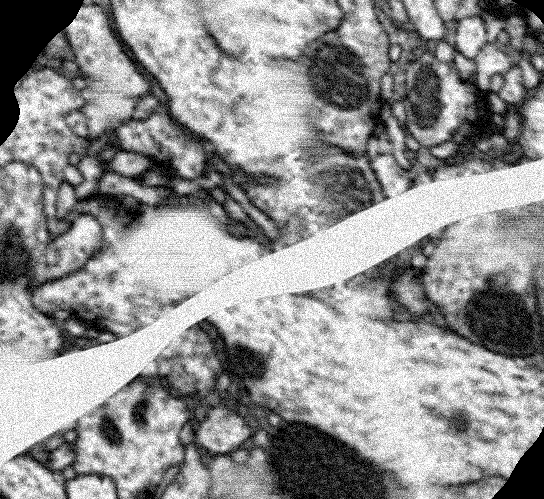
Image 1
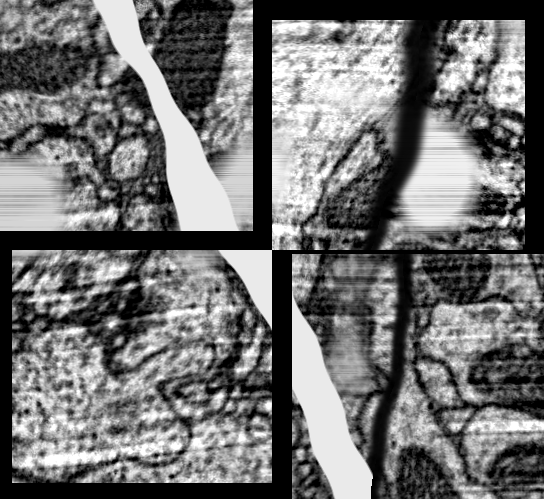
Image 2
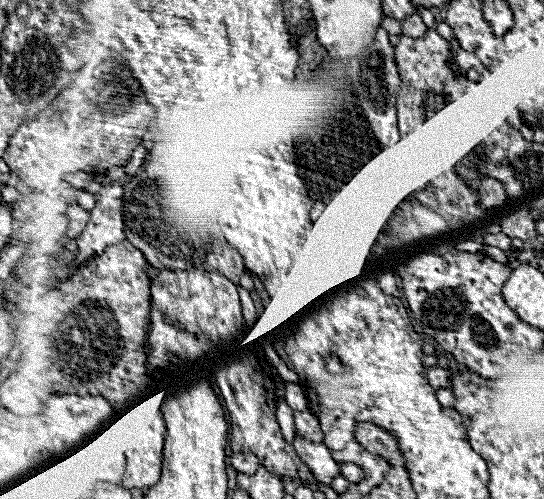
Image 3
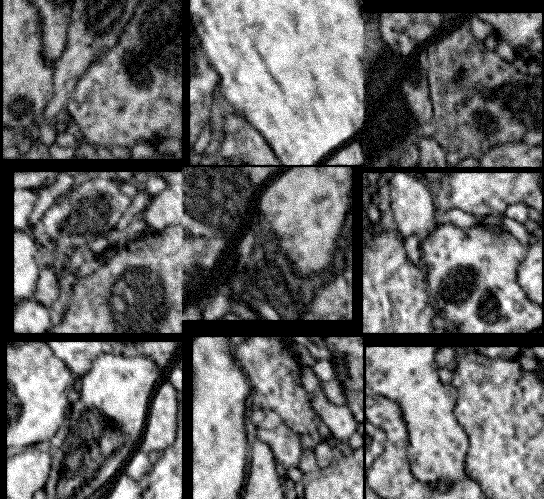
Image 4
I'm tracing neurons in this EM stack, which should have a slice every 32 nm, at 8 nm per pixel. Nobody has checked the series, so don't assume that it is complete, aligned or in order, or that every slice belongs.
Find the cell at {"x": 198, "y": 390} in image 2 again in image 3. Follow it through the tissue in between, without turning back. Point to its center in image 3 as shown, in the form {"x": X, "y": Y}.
{"x": 353, "y": 473}

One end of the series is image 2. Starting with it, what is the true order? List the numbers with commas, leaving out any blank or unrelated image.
2, 1, 4, 3

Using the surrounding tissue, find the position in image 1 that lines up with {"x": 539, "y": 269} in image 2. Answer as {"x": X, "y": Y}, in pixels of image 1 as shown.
{"x": 384, "y": 20}

